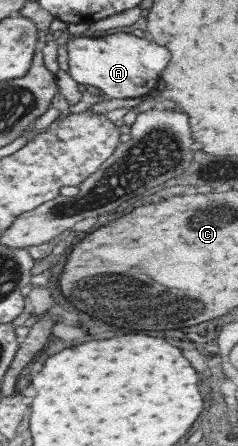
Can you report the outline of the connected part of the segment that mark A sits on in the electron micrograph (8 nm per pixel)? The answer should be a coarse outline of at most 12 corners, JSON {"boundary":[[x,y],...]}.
{"boundary":[[145,34],[74,37],[69,76],[106,98],[156,88],[169,52]]}

